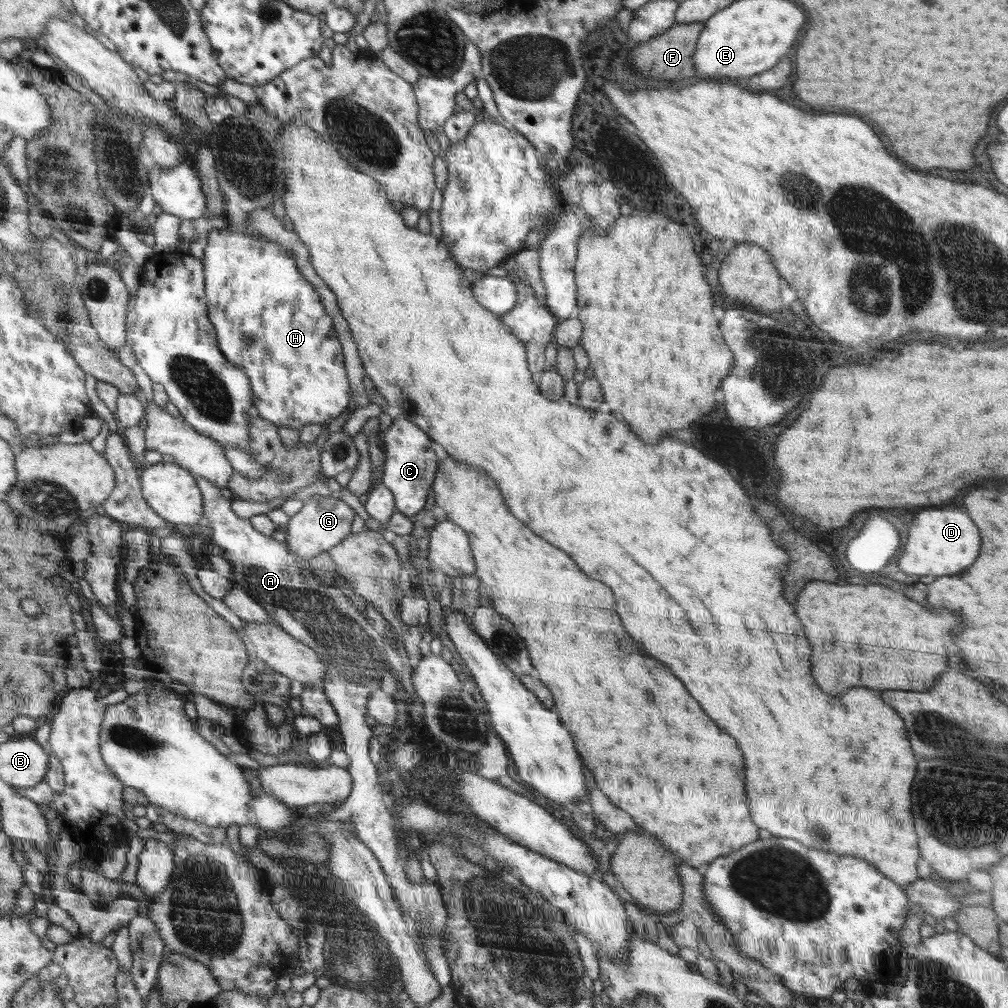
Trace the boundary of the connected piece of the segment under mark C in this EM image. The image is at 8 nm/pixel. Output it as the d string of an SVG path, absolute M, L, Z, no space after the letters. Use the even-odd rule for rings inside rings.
M395 416L385 430L384 445L386 460L382 466L384 486L390 489L395 500L395 510L408 517L420 512L426 504L426 496L435 482L436 454L430 438L413 421Z

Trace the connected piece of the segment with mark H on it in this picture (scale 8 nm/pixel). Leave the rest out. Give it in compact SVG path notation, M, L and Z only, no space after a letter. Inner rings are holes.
M226 229L212 230L206 236L206 239L207 243L203 257L200 259L203 264L208 316L217 332L217 343L222 354L230 362L234 362L249 373L250 382L253 384L254 389L254 406L258 409L259 416L278 427L284 426L300 430L309 424L328 424L338 414L344 414L342 410L348 410L346 406L348 406L348 400L350 400L350 394L348 394L350 390L348 390L347 370L344 368L343 348L338 340L332 317L326 314L322 305L321 296L313 288L309 280L306 280L304 274L298 270L291 250L282 248L279 244L259 236L253 236L250 233L238 234L238 232L229 232Z

